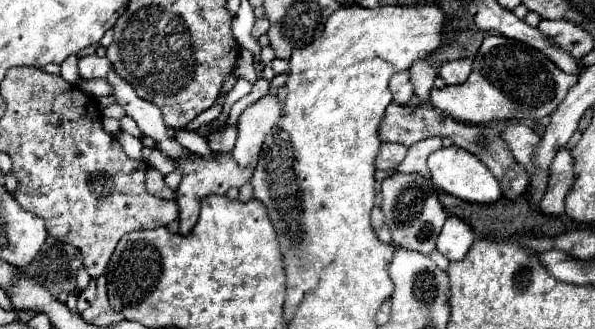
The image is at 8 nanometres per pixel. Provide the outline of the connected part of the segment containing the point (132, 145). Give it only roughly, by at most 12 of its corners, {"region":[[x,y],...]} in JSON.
{"region":[[117,133],[127,157],[141,161],[143,145],[137,137],[125,133]]}

